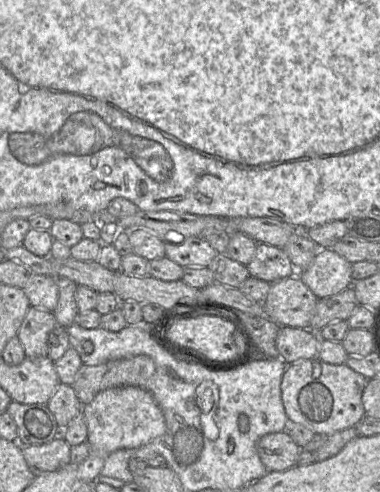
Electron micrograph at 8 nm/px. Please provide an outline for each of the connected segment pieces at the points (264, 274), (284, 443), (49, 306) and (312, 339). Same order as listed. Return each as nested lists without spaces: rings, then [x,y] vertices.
[[[258,243],[256,254],[246,266],[250,277],[268,283],[296,275],[297,271],[283,247]]]
[[[284,431],[261,437],[257,443],[257,451],[267,472],[279,472],[297,465],[301,448]]]
[[[30,274],[23,291],[30,302],[30,307],[54,313],[58,301],[58,286],[55,276]]]
[[[280,327],[276,338],[279,358],[285,364],[317,358],[320,350],[320,338],[310,329]]]

